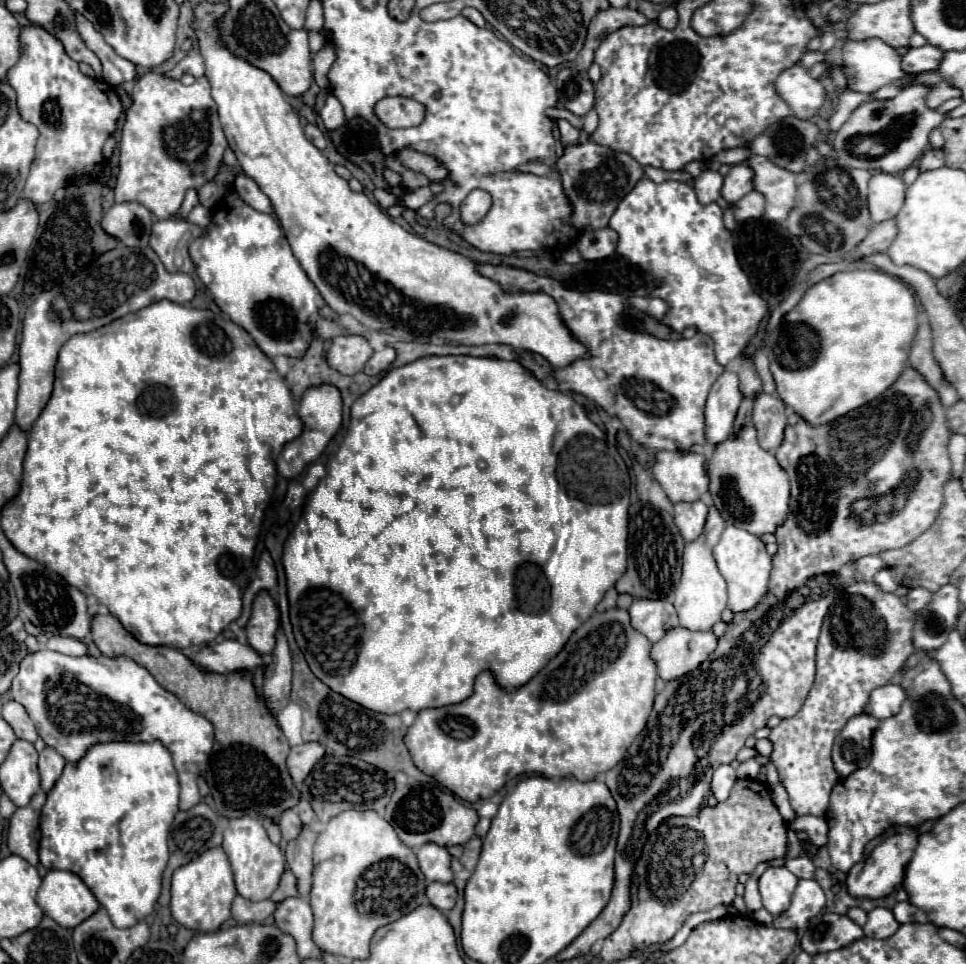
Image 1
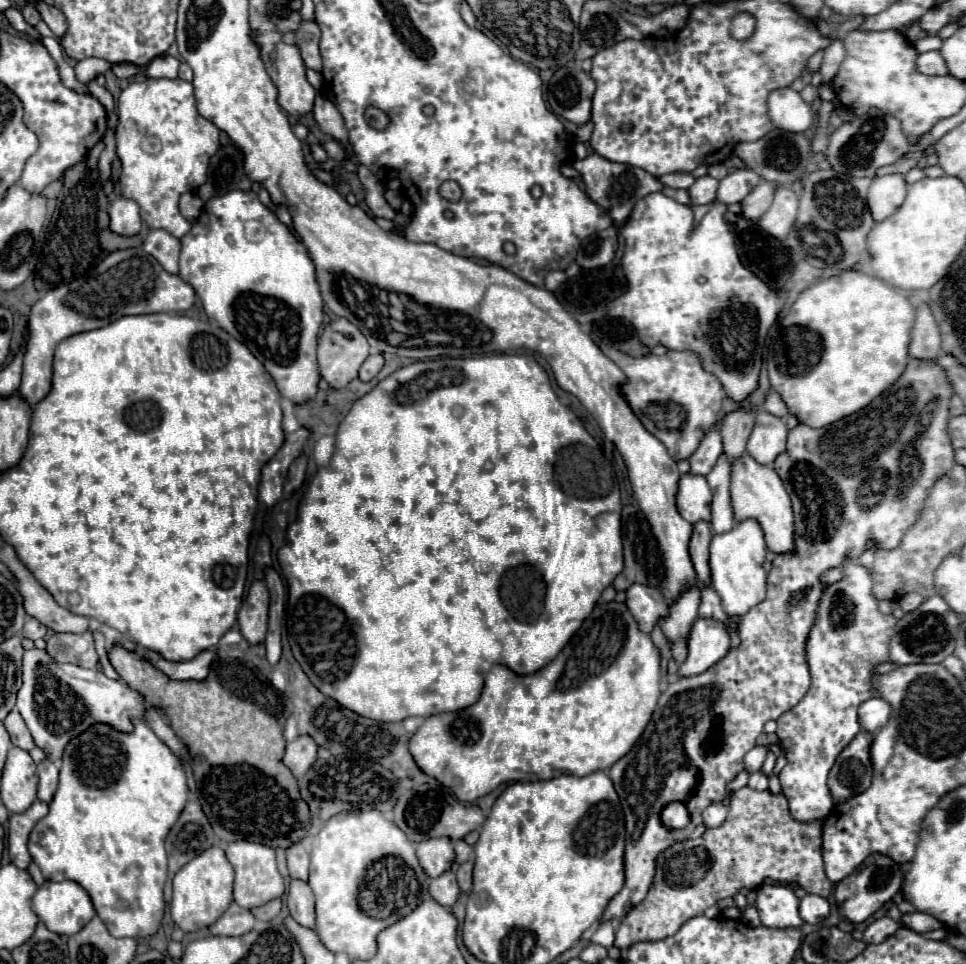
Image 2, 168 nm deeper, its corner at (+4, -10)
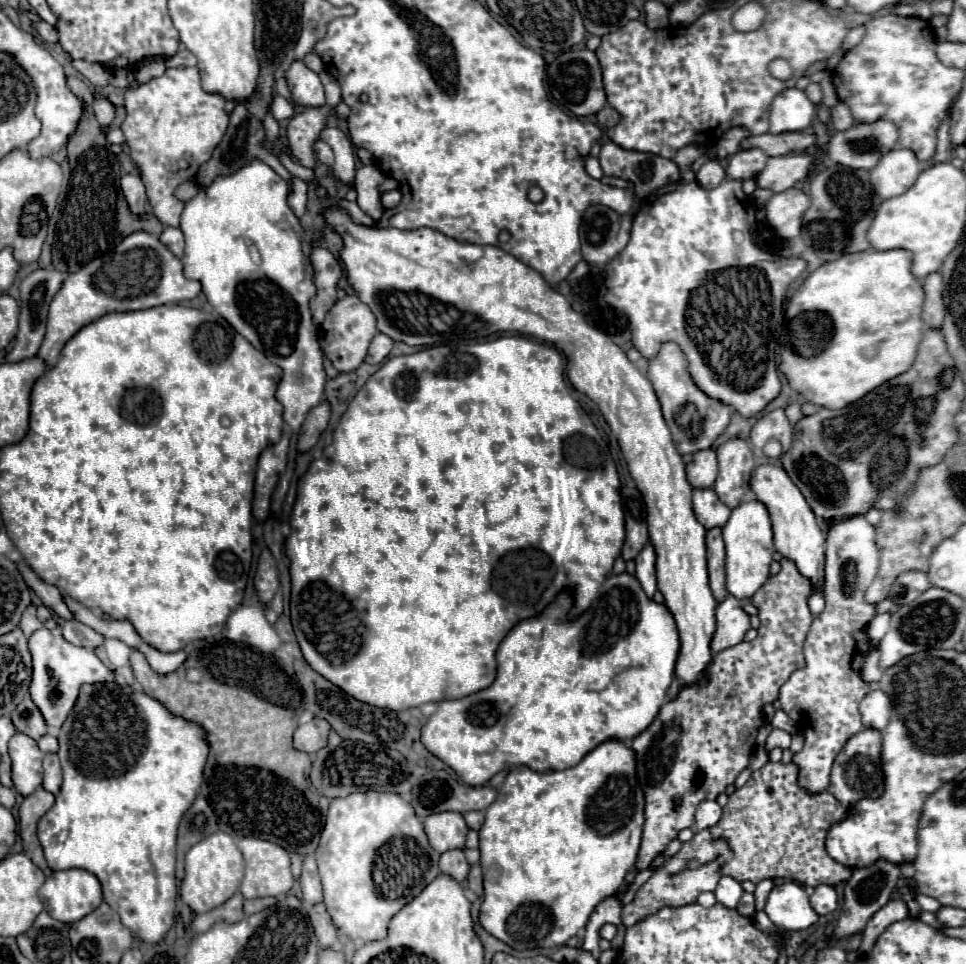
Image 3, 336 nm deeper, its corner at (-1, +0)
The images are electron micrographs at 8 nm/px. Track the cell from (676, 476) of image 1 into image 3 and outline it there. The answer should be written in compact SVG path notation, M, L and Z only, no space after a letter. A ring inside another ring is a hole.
M694 489L694 513L698 521L706 527L722 527L730 517L730 507L720 501L714 489Z

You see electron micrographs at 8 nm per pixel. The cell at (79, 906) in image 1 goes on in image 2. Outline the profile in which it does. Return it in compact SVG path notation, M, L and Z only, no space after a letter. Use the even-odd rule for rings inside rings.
M47 881L35 893L31 907L49 931L59 935L81 931L81 927L85 927L85 923L95 915L89 893L75 881Z

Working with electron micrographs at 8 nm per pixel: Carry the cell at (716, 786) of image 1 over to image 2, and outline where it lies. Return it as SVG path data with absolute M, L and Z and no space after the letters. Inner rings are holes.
M721 801L721 803L713 803L709 805L705 811L703 811L703 825L707 829L713 829L713 827L719 827L725 817L727 817L727 809L729 809L729 801Z

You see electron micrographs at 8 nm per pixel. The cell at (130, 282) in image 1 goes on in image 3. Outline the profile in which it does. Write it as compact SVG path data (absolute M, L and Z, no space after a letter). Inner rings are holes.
M144 231L132 233L110 255L90 261L90 265L84 265L78 273L70 273L64 279L60 291L50 303L46 335L36 357L40 357L48 367L54 367L64 343L80 327L96 321L98 317L112 311L136 311L166 303L180 303L194 299L200 291L200 281L184 277L180 259L176 259L156 235Z

